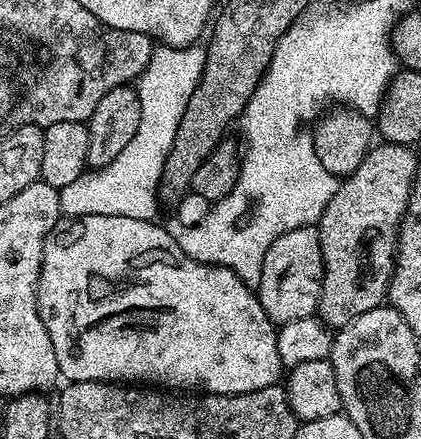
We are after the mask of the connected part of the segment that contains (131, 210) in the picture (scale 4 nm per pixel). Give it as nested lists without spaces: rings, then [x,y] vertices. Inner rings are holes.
[[[198,45],[155,46],[144,73],[136,80],[140,97],[140,129],[136,129],[136,137],[128,141],[125,149],[116,156],[116,161],[87,170],[76,181],[60,188],[58,196],[63,216],[78,219],[82,215],[107,215],[151,221],[159,218],[158,186],[164,173],[164,163],[168,161],[184,109],[198,87],[205,60],[205,50]]]

